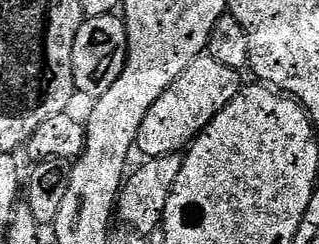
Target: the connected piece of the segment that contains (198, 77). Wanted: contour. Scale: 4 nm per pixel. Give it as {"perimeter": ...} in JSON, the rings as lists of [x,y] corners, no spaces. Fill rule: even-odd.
{"perimeter":[[[206,53],[198,55],[189,69],[185,69],[185,73],[181,73],[181,77],[177,77],[177,81],[173,81],[173,85],[169,85],[169,89],[165,89],[157,101],[153,101],[153,109],[145,113],[145,121],[141,121],[141,129],[137,129],[135,138],[138,154],[143,154],[147,159],[156,159],[190,147],[191,142],[211,124],[213,117],[217,117],[217,113],[221,113],[221,109],[225,109],[225,105],[237,97],[241,89],[239,78],[240,72],[229,69],[229,65],[213,61],[213,57]]]}

